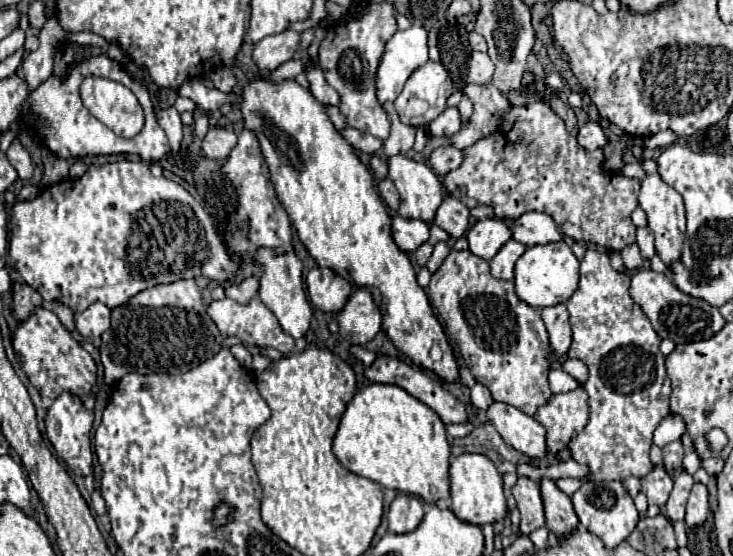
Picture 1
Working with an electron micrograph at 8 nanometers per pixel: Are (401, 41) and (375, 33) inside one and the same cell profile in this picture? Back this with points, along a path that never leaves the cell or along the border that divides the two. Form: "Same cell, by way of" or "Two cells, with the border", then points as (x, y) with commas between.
Two cells, with the border (383, 104), (378, 102), (378, 97), (375, 93), (375, 75), (378, 71), (379, 59), (382, 58), (386, 42), (399, 29)

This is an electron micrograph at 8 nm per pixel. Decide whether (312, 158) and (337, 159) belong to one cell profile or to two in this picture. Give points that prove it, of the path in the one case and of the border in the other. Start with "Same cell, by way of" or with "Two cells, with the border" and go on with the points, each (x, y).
Same cell, by way of (324, 158)

